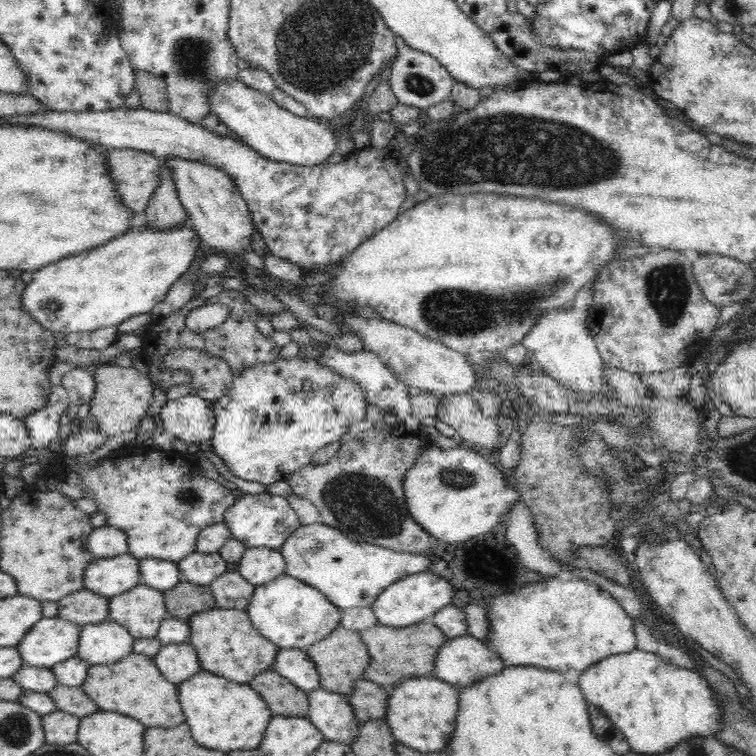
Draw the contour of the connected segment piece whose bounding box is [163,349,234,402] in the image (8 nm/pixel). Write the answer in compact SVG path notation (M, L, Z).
M179 349L165 355L165 370L182 370L192 375L191 388L206 402L216 402L233 389L233 375L226 361L196 349Z

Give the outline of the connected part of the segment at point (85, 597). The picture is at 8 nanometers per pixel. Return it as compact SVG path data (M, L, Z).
M82 589L57 600L58 617L79 626L101 623L110 616L109 597Z

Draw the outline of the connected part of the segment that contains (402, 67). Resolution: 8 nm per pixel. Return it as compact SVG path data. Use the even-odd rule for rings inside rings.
M398 38L397 55L389 62L385 78L390 83L393 93L400 104L416 107L427 111L430 106L436 106L450 99L450 92L455 78L444 68L436 58L408 47L404 39Z

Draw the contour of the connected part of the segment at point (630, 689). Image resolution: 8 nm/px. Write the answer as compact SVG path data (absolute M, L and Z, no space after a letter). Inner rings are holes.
M634 649L599 660L581 671L578 685L587 704L601 710L614 726L622 730L634 752L660 754L672 750L676 744L693 736L716 736L719 724L722 723L722 708L719 707L711 685L703 675L695 670L674 665L652 652Z

